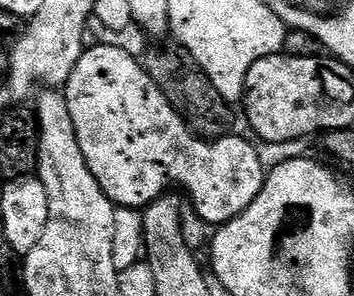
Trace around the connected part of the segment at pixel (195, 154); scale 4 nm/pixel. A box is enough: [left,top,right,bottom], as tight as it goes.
[63,44,267,227]

